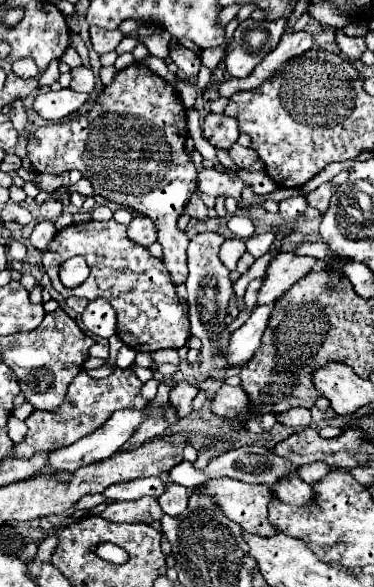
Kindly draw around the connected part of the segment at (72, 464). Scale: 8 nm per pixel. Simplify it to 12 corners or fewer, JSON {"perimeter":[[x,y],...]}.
{"perimeter":[[150,403],[112,413],[98,431],[52,451],[42,473],[104,461],[152,417]]}

